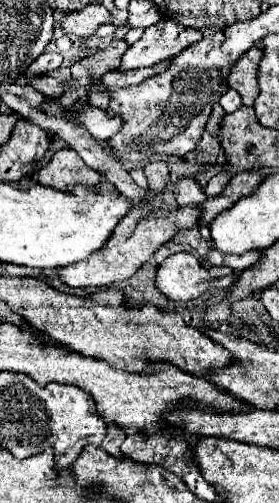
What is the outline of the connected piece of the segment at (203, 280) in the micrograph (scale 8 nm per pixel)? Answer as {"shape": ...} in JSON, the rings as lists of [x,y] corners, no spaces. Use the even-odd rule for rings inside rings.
{"shape":[[[178,252],[168,256],[156,270],[156,286],[170,300],[192,300],[212,288],[232,288],[240,272],[224,278],[212,278],[208,270],[190,254]]]}

